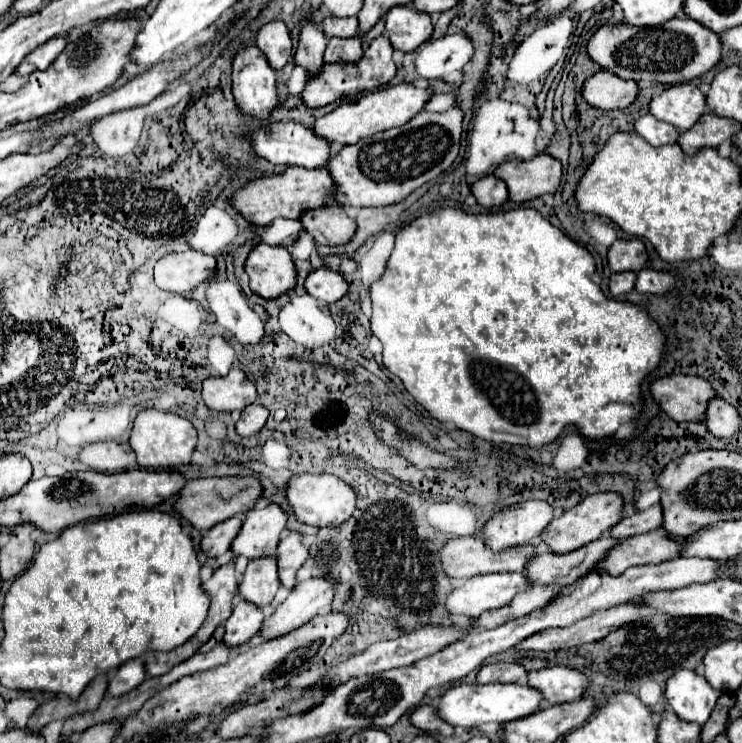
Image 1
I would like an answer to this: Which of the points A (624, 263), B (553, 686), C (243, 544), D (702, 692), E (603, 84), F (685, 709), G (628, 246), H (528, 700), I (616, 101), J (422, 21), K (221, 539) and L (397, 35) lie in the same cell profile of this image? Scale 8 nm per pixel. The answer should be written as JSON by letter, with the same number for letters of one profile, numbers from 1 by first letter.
{"A":1,"B":2,"C":3,"D":4,"E":5,"F":4,"G":1,"H":6,"I":5,"J":7,"K":8,"L":7}

